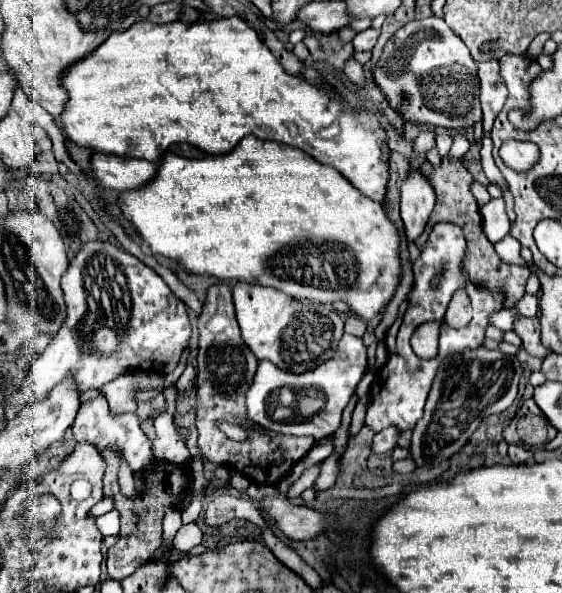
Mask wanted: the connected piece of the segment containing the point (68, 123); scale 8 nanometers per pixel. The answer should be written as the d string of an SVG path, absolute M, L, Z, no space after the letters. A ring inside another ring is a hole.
M231 16L231 18L221 18L221 20L211 20L211 22L195 22L195 24L187 24L187 22L169 22L169 24L153 24L153 22L135 22L129 30L125 32L113 32L113 36L109 36L97 50L93 50L93 54L87 54L85 58L79 58L79 62L73 62L73 66L69 66L61 78L59 78L61 86L67 92L67 102L63 106L63 112L59 114L57 122L63 126L63 134L71 144L77 144L81 148L91 148L95 152L101 154L115 154L115 156L125 156L125 154L133 154L133 158L143 158L143 160L159 160L159 156L171 146L171 144L179 144L179 142L187 142L203 152L209 154L227 154L231 152L247 134L253 134L257 128L263 126L273 126L273 124L297 124L299 126L299 136L297 138L279 138L279 140L287 140L287 144L301 148L303 152L311 154L317 162L321 164L329 164L333 168L337 168L357 190L361 190L367 198L373 198L377 202L383 202L385 198L385 188L389 182L389 168L383 162L383 152L381 152L381 142L385 142L385 132L379 126L379 120L375 116L365 116L363 112L351 112L351 106L347 108L347 112L343 110L341 100L337 98L337 94L331 88L317 88L313 84L309 84L303 78L295 78L291 74L287 74L281 64L275 60L275 56L269 52L269 48L261 42L259 34L239 16ZM339 122L339 134L331 140L323 140L317 138L317 130Z

